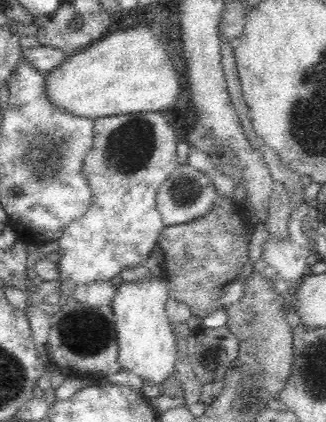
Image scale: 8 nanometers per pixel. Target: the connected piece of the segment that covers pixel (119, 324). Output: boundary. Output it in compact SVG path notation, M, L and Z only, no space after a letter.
M147 277L143 281L121 284L112 302L115 319L118 360L123 371L135 373L145 383L161 385L174 373L178 340L166 314L169 293L164 279Z

